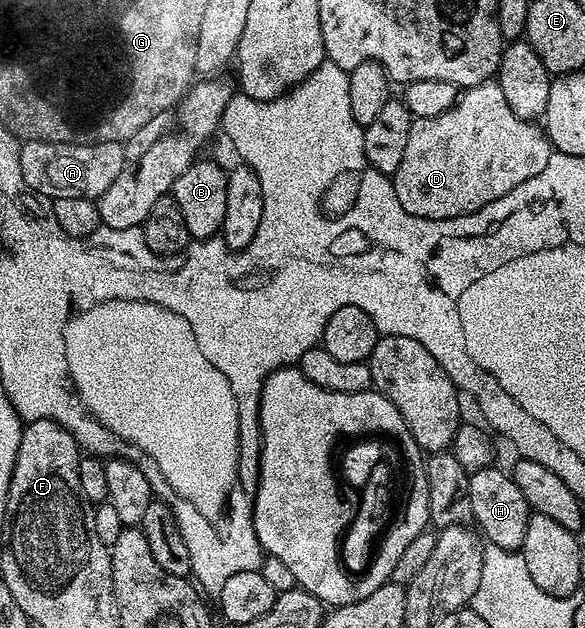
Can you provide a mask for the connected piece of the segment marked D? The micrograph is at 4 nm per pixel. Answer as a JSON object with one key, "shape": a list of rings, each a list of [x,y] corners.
{"shape":[[[495,80],[483,81],[481,85],[472,85],[469,89],[463,90],[457,96],[454,107],[442,115],[434,115],[434,119],[415,118],[410,127],[410,139],[406,139],[406,151],[402,151],[402,161],[398,163],[398,169],[390,175],[390,184],[398,203],[410,215],[418,215],[422,219],[450,219],[463,213],[473,213],[486,203],[494,203],[494,199],[502,199],[506,191],[514,191],[518,183],[526,183],[526,179],[534,179],[534,175],[539,175],[546,168],[546,163],[550,163],[550,155],[553,152],[552,144],[548,142],[548,134],[536,121],[523,121],[510,111],[510,103],[506,103],[506,95],[502,95],[502,87]]]}

